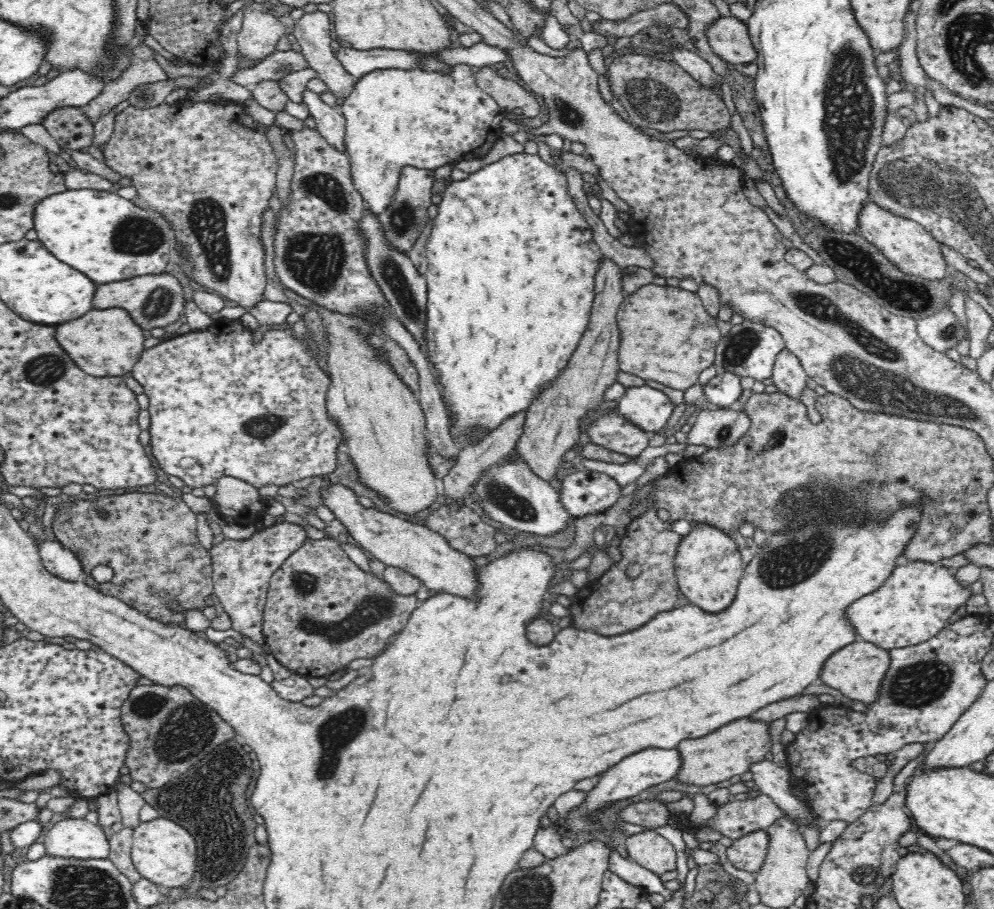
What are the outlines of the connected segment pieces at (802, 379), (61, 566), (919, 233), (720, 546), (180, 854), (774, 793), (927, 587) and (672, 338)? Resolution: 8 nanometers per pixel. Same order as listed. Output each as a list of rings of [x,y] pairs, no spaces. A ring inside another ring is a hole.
[[[784,347],[776,355],[771,378],[778,391],[798,399],[808,376],[796,354]]]
[[[44,541],[39,548],[42,565],[48,573],[68,582],[85,582],[86,575],[79,559],[57,541]]]
[[[870,200],[860,207],[855,221],[857,232],[877,246],[884,256],[904,273],[920,275],[933,281],[950,278],[953,275],[942,257],[939,242],[919,222],[901,217]]]
[[[704,522],[692,524],[692,529],[682,536],[676,548],[674,576],[679,589],[706,612],[722,610],[732,602],[743,573],[740,551],[738,544],[724,530]]]
[[[158,817],[141,822],[133,830],[132,866],[145,878],[162,889],[180,889],[196,879],[198,872],[197,846],[192,835],[167,818]]]
[[[763,761],[754,764],[750,769],[759,791],[770,796],[780,809],[798,819],[798,826],[809,821],[805,804],[791,795],[790,772],[788,766],[777,766],[773,762]]]
[[[910,561],[896,567],[874,594],[864,595],[848,608],[848,616],[862,641],[892,650],[928,642],[941,634],[950,617],[972,598],[971,585],[958,581],[955,569],[940,563]]]
[[[648,284],[626,294],[616,315],[620,371],[685,392],[696,386],[702,370],[715,364],[715,350],[722,336],[718,318],[710,315],[697,292]]]

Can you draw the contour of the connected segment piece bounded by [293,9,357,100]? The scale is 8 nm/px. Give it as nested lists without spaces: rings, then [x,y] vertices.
[[[322,9],[300,18],[295,22],[293,35],[302,49],[301,54],[308,61],[308,66],[318,71],[318,78],[330,87],[330,92],[342,100],[357,79],[343,68],[330,48],[332,40],[327,10]]]

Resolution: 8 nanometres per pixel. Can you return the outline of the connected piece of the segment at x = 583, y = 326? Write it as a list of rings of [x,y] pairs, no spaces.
[[[515,153],[506,155],[498,161],[488,164],[476,172],[470,173],[466,179],[460,181],[452,181],[443,191],[442,200],[437,204],[437,214],[433,218],[433,225],[430,236],[426,243],[425,253],[428,259],[428,266],[425,272],[425,280],[427,281],[428,296],[428,322],[426,322],[426,343],[428,343],[428,353],[430,353],[430,360],[434,363],[433,370],[437,374],[438,379],[444,383],[444,392],[441,392],[442,398],[444,398],[444,404],[446,404],[446,410],[448,414],[452,413],[452,417],[456,417],[456,422],[451,422],[451,432],[452,436],[456,438],[457,443],[462,446],[467,446],[465,439],[462,438],[468,429],[471,429],[474,425],[482,425],[486,431],[490,432],[495,429],[502,420],[511,416],[511,414],[519,413],[521,410],[528,408],[531,400],[539,393],[540,386],[544,382],[551,381],[559,372],[567,365],[570,355],[574,352],[574,349],[578,346],[584,331],[588,328],[590,314],[592,313],[592,304],[594,302],[595,296],[595,274],[603,256],[602,249],[598,246],[598,243],[594,240],[593,232],[590,223],[586,221],[584,214],[576,207],[576,202],[574,197],[570,195],[568,191],[568,181],[566,180],[566,175],[564,175],[564,170],[559,165],[549,164],[545,162],[538,153]]]

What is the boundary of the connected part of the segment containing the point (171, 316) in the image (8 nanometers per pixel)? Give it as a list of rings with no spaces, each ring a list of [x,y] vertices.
[[[169,273],[150,274],[150,276],[98,286],[92,298],[92,308],[98,308],[98,310],[106,310],[112,306],[124,308],[128,310],[130,318],[148,332],[151,328],[163,327],[176,321],[178,316],[183,314],[184,293],[186,290],[182,290],[178,280]]]

